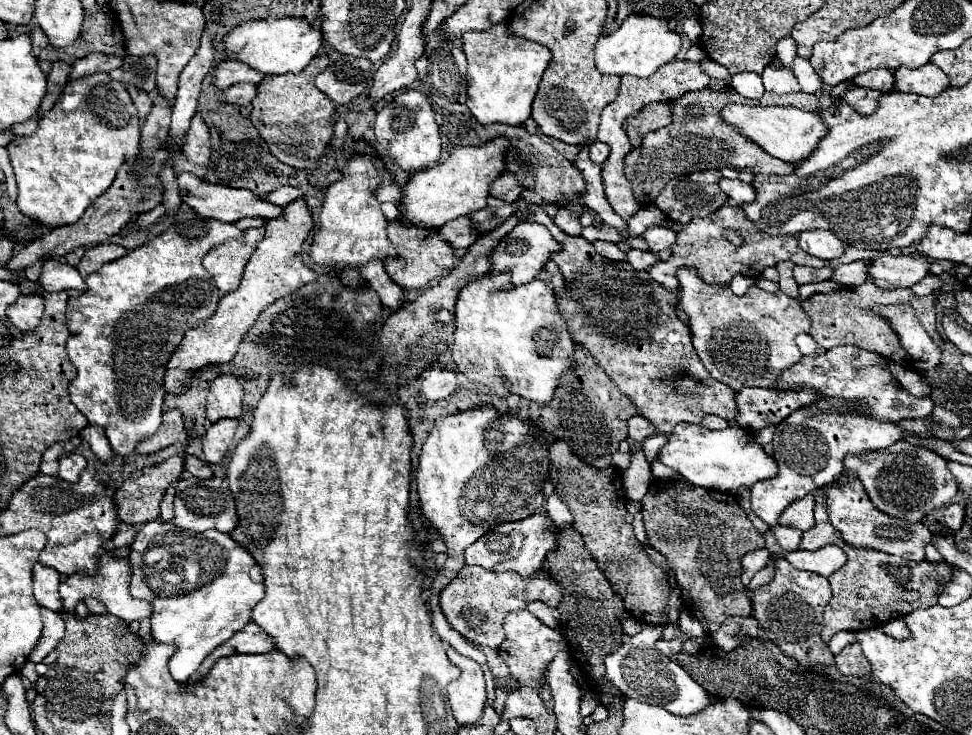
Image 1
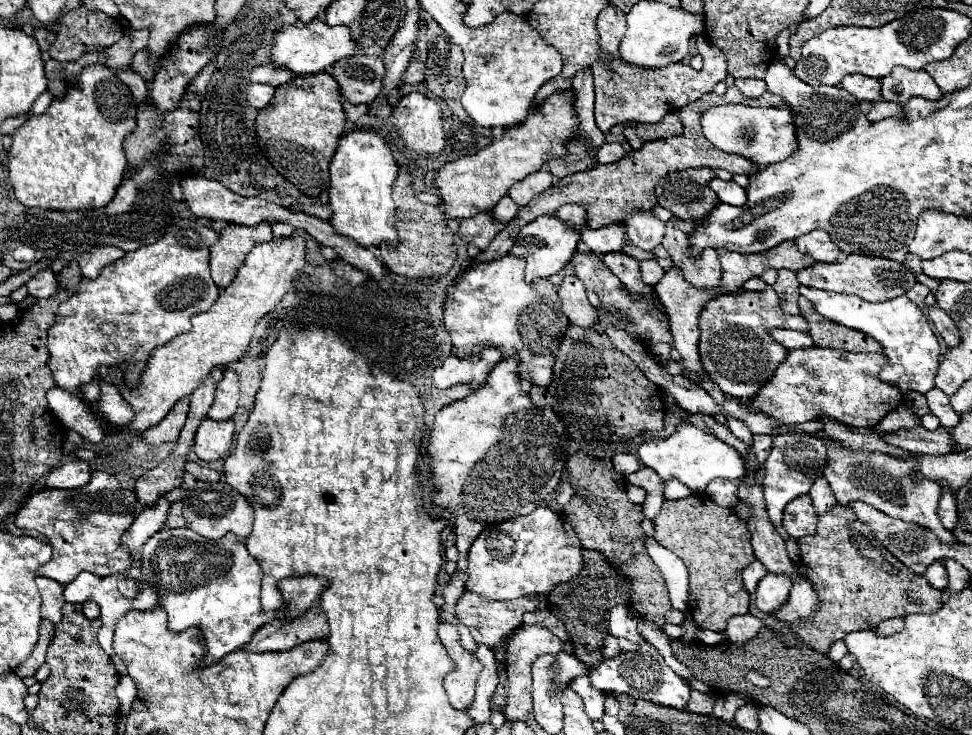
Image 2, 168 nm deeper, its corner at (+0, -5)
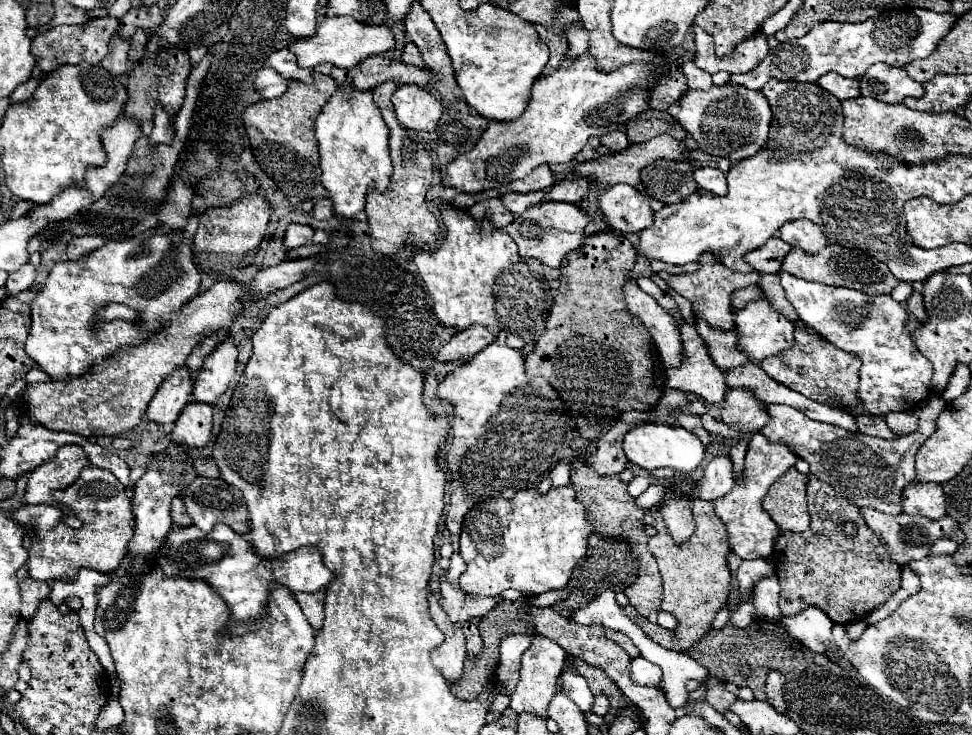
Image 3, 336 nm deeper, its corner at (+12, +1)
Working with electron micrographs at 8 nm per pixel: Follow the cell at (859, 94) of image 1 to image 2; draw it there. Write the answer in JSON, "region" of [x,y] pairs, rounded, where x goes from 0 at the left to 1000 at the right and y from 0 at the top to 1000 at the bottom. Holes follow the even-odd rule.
{"region":[[[910,136],[886,139],[884,147],[892,158],[894,166],[904,166],[904,163],[910,163],[910,161],[923,161],[923,163],[931,161],[931,150],[923,139],[910,139]]]}

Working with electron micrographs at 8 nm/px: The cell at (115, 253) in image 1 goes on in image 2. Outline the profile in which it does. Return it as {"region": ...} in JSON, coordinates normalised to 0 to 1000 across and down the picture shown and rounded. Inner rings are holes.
{"region":[[[100,335],[81,348],[81,365],[87,378],[98,378],[110,359],[122,354],[124,348],[129,348],[129,343],[118,335]]]}

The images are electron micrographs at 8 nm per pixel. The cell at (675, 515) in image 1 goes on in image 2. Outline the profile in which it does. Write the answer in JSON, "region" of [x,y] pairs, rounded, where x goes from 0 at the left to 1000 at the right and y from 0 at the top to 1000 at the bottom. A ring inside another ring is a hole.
{"region":[[[711,672],[701,680],[682,683],[682,691],[672,707],[672,713],[674,713],[674,735],[686,748],[694,751],[709,776],[709,833],[719,854],[744,860],[752,838],[771,833],[771,805],[764,797],[762,778],[771,765],[777,762],[777,756],[771,740],[771,724],[766,718],[766,710],[756,699],[754,691],[744,691],[734,680],[729,680],[725,672]]]}

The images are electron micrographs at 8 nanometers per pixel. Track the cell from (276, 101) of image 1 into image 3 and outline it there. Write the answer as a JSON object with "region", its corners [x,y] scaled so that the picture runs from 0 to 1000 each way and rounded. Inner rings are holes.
{"region":[[[322,98],[322,112],[312,114],[306,109],[297,109],[295,125],[289,133],[269,136],[258,141],[250,152],[250,169],[258,190],[258,201],[266,226],[285,245],[287,256],[295,264],[299,278],[310,278],[318,269],[328,269],[334,261],[330,250],[330,231],[328,231],[328,210],[326,210],[326,190],[322,182],[324,161],[338,139],[345,125],[345,109],[330,98]]]}

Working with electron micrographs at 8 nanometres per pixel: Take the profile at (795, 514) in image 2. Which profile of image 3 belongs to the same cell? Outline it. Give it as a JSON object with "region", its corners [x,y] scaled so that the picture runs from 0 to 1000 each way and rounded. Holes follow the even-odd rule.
{"region":[[[814,637],[791,664],[785,691],[791,697],[791,702],[799,710],[803,721],[832,721],[828,656],[830,650],[824,642],[820,642],[820,637]]]}

